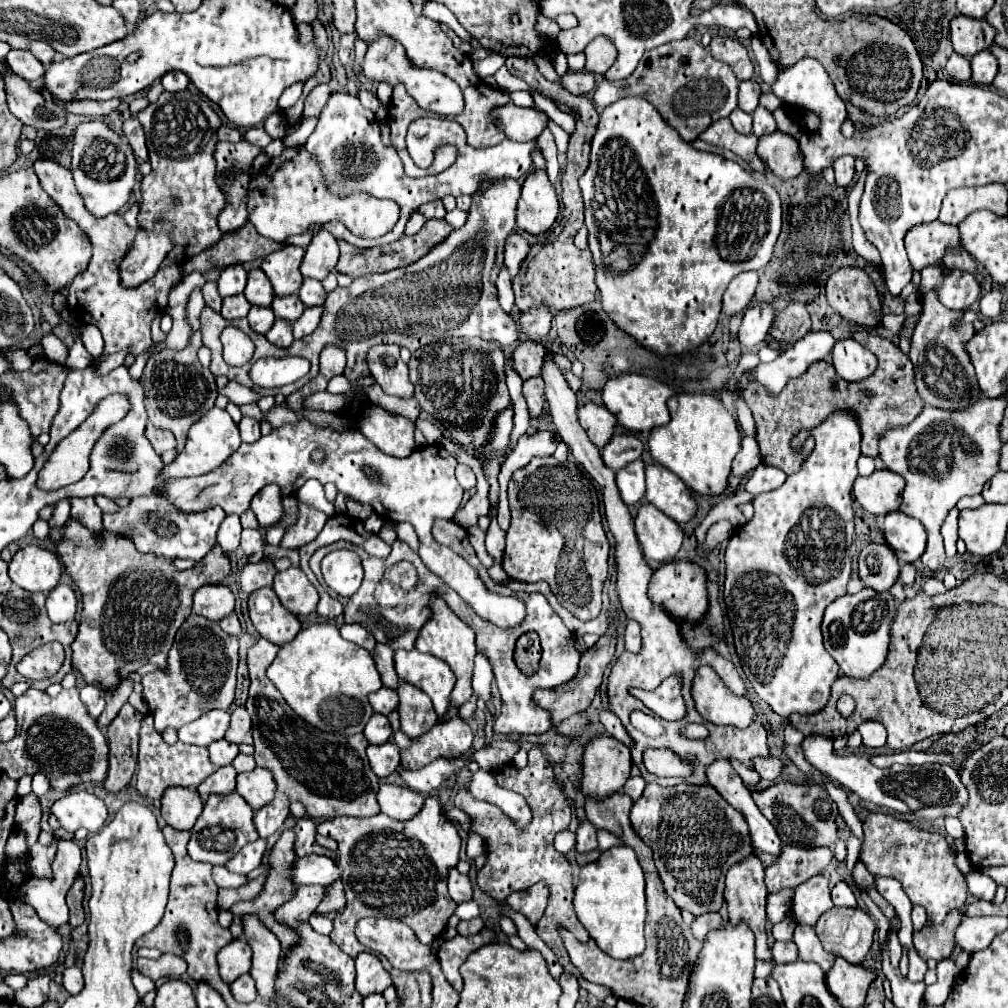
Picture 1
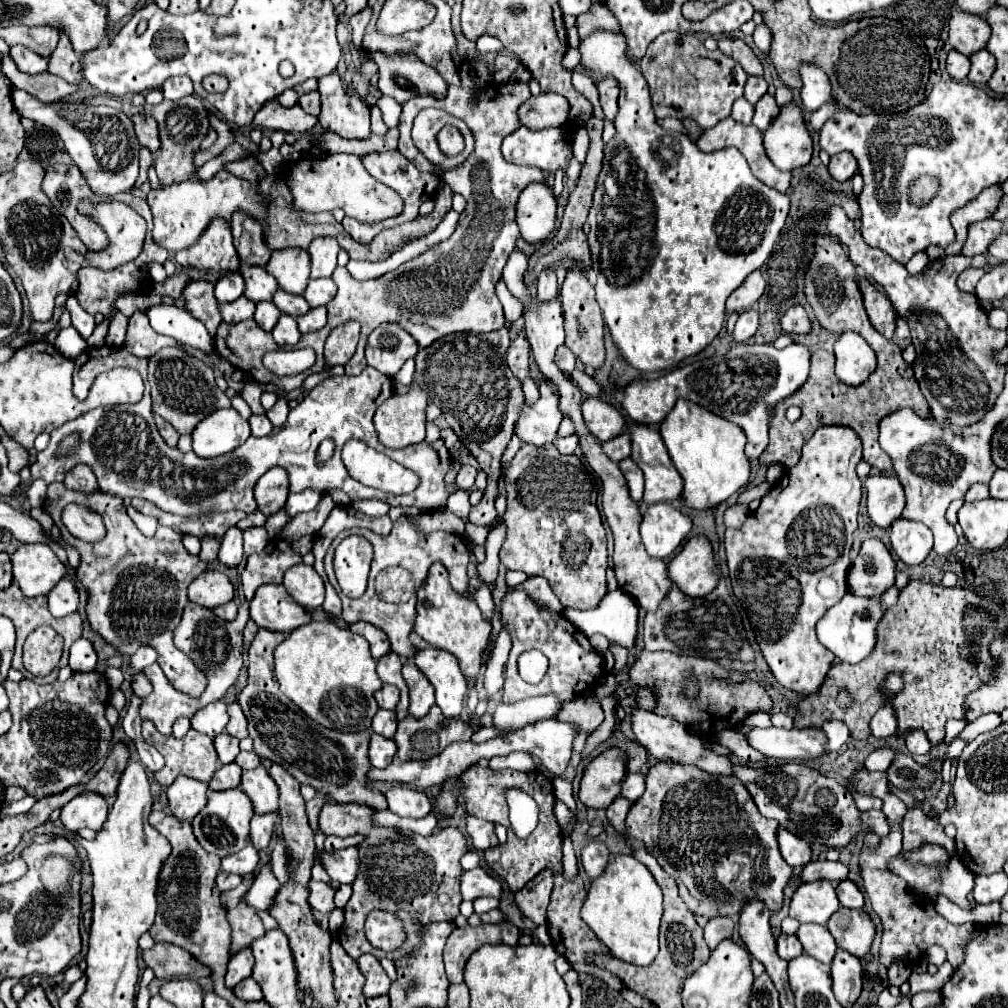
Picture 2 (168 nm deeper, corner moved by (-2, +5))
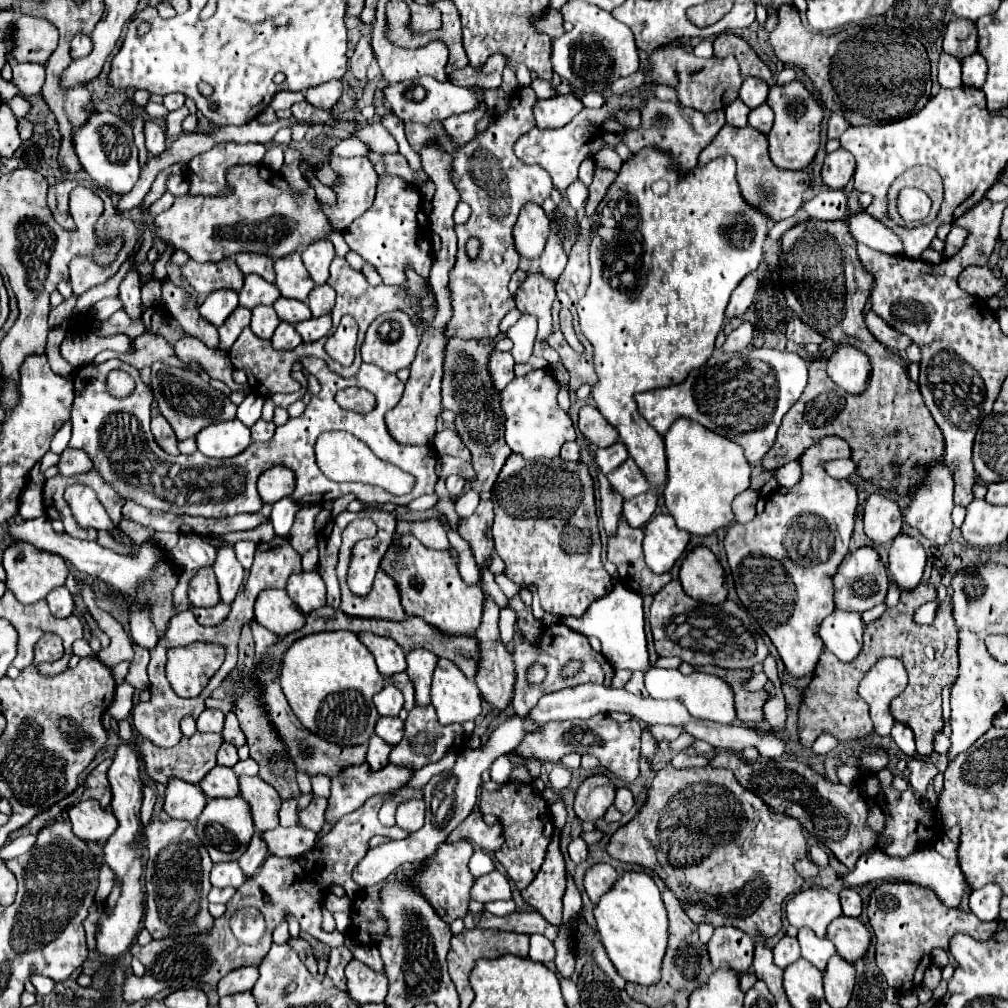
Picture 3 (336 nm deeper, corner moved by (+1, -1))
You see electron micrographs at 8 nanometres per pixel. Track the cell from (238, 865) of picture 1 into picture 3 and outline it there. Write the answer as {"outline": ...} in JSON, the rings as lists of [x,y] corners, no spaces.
{"outline":[[[220,862],[220,864],[214,864],[212,874],[210,874],[212,886],[218,886],[218,888],[226,888],[226,886],[240,888],[246,880],[248,878],[246,878],[246,874],[242,874],[242,868],[238,866],[238,862]]]}

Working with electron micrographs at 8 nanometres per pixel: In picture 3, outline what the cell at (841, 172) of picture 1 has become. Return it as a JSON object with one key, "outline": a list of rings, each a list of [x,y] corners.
{"outline":[[[840,148],[840,150],[836,150],[824,158],[822,180],[828,188],[842,190],[850,182],[850,178],[854,176],[854,170],[856,170],[854,156]]]}

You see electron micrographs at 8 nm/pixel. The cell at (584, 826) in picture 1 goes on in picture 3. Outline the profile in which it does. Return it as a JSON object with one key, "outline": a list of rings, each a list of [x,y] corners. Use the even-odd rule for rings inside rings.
{"outline":[[[594,864],[586,870],[584,888],[590,900],[598,902],[594,906],[594,918],[608,958],[612,960],[612,964],[616,966],[624,980],[648,986],[660,980],[660,962],[668,942],[666,908],[662,904],[656,882],[648,874],[624,872],[624,876],[618,878],[618,882],[616,878],[618,874],[610,864]],[[602,892],[606,894],[602,896]]]}

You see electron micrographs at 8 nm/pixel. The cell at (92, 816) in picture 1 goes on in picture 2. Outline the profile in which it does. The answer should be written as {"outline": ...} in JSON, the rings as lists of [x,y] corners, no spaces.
{"outline":[[[85,792],[75,796],[61,808],[61,822],[67,830],[77,832],[81,828],[91,828],[99,832],[107,820],[107,802],[103,796]]]}

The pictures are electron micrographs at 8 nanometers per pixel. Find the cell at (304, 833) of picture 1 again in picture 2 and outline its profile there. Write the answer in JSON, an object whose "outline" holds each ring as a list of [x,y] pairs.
{"outline":[[[317,792],[309,802],[307,802],[307,816],[309,816],[309,824],[313,830],[317,830],[317,816],[321,806],[327,802],[327,796],[323,792]]]}

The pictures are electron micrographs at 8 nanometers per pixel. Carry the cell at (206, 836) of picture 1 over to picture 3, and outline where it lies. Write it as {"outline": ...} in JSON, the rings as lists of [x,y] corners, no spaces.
{"outline":[[[242,796],[210,800],[196,820],[196,834],[202,840],[202,844],[206,846],[212,862],[238,860],[246,852],[246,846],[254,834],[254,822],[252,822],[250,806],[246,806]]]}

